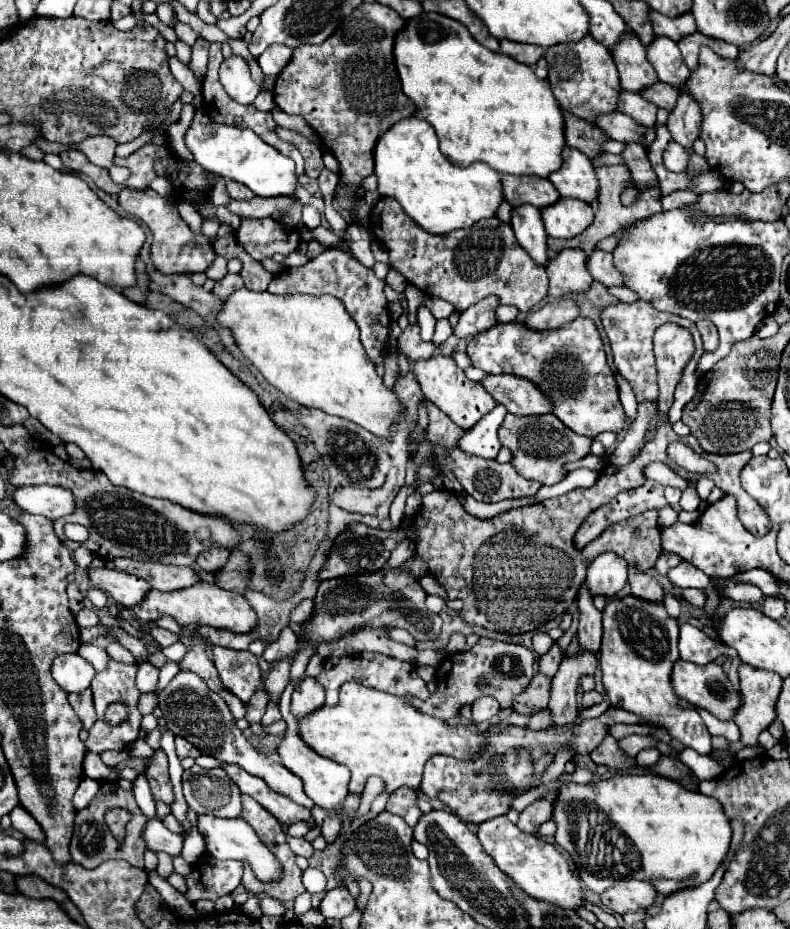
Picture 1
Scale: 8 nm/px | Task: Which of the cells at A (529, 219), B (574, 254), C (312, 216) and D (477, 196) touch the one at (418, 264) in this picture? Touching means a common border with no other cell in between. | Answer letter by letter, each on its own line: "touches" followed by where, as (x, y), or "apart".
A: touches (523, 247)
B: touches (548, 281)
C: apart
D: touches (425, 229)

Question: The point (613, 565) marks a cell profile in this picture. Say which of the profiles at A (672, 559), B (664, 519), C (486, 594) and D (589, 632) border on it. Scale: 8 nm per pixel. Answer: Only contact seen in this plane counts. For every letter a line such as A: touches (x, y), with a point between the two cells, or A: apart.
A: apart
B: apart
C: touches (602, 553)
D: touches (589, 589)

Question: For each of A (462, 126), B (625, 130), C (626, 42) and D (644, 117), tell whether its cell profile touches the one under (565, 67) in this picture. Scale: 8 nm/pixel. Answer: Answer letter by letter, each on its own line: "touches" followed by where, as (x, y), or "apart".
A: touches (553, 93)
B: touches (602, 113)
C: touches (616, 68)
D: touches (617, 99)

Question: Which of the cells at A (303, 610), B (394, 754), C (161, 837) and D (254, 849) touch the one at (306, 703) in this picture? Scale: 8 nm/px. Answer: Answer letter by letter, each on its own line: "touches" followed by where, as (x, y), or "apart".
A: apart
B: touches (310, 711)
C: apart
D: apart

